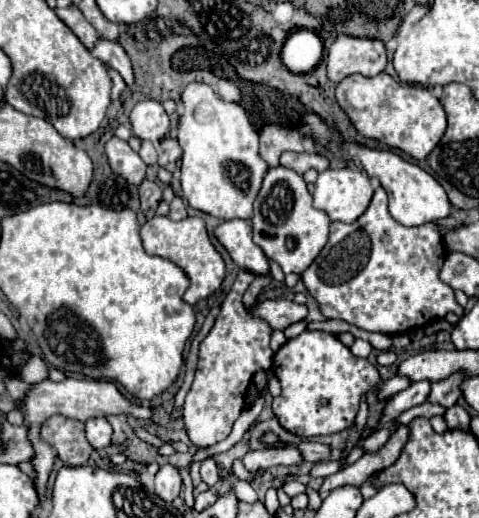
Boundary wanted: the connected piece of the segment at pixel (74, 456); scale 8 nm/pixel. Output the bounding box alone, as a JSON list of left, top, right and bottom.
[42,415,92,465]

